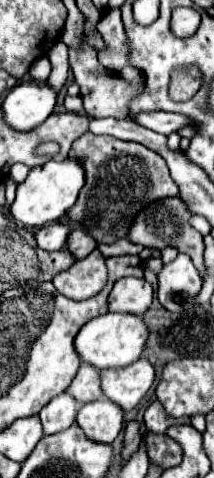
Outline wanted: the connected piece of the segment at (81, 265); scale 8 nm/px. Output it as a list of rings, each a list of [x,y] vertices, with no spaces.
[[[94,250],[88,258],[78,260],[68,270],[54,276],[52,284],[60,294],[72,300],[86,300],[98,294],[106,284],[106,264],[104,256]]]

